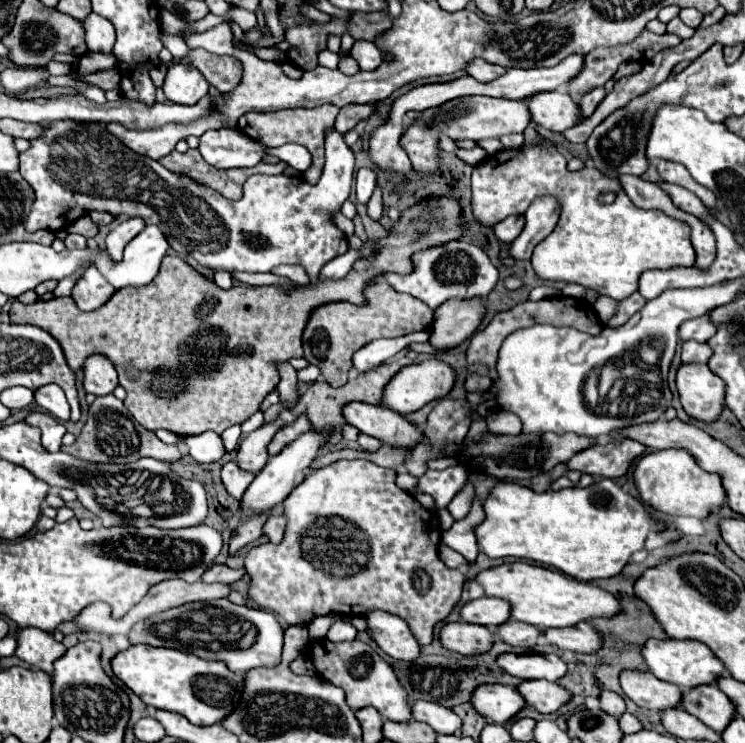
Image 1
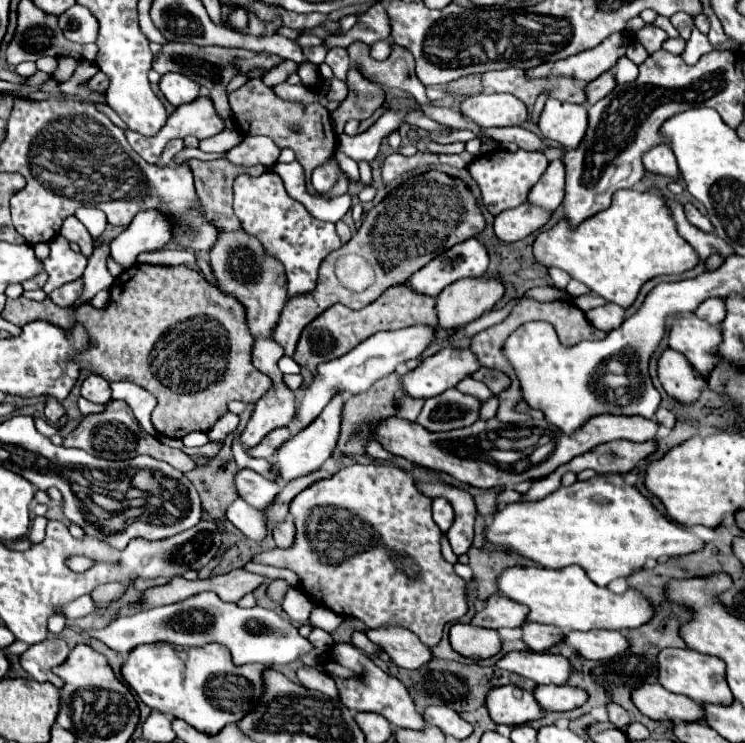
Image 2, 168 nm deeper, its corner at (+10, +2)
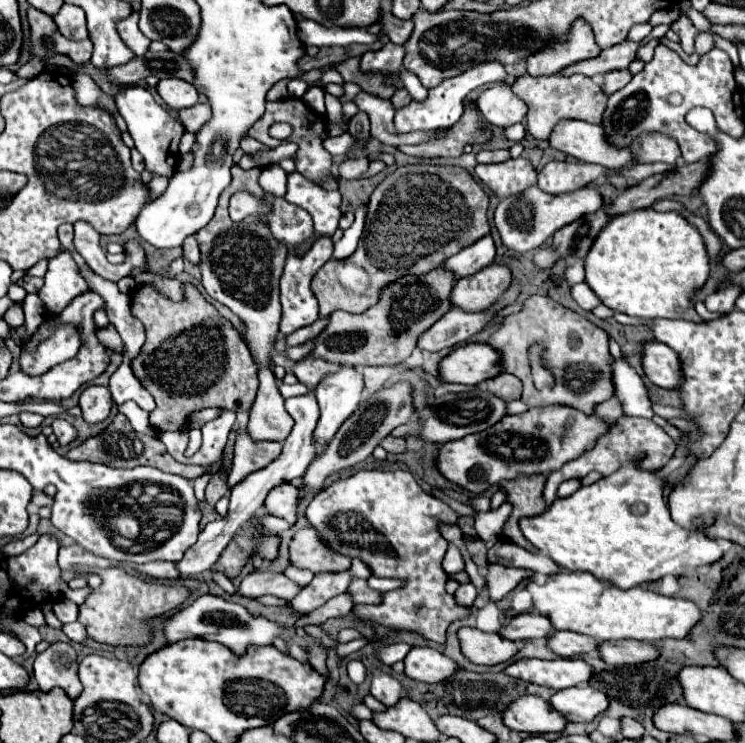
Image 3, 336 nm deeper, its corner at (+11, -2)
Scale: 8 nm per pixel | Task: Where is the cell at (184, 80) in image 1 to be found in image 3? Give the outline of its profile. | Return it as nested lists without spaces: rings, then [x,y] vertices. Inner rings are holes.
[[[162,79],[156,85],[158,95],[164,99],[164,103],[170,109],[184,109],[184,107],[192,107],[198,101],[198,91],[192,83],[180,81],[180,79]]]

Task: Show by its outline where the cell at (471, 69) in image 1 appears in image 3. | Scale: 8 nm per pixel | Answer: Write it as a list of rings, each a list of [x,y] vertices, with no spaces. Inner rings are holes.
[[[522,75],[522,77],[516,77],[510,89],[516,97],[520,97],[528,105],[528,115],[526,115],[528,133],[532,133],[536,139],[548,139],[556,121],[560,119],[582,119],[588,123],[600,123],[604,105],[608,101],[602,87],[594,79],[584,75],[572,75],[572,77]]]

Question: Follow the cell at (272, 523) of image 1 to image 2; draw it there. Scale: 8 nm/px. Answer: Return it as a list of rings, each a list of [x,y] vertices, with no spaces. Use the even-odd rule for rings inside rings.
[[[283,521],[283,523],[277,523],[275,529],[273,529],[273,539],[277,543],[277,547],[281,549],[289,549],[289,545],[293,545],[293,521]]]

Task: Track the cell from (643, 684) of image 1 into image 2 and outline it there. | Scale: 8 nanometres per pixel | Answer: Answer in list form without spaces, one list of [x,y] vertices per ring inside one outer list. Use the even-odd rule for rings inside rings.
[[[659,683],[655,685],[641,685],[633,691],[633,703],[637,709],[655,721],[679,721],[679,723],[693,723],[703,721],[705,711],[701,703],[691,701],[689,697],[681,697],[669,693]]]

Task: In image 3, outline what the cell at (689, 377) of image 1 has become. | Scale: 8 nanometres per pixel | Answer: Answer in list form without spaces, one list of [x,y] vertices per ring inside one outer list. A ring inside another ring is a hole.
[[[644,343],[642,365],[646,377],[662,389],[678,389],[684,381],[678,353],[664,343]]]

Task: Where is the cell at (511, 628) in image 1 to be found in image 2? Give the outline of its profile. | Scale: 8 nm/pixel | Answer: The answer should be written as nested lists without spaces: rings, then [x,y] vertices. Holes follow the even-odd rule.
[[[527,623],[523,629],[523,641],[533,651],[549,651],[551,647],[563,643],[565,633],[553,625],[541,625],[541,623]]]

